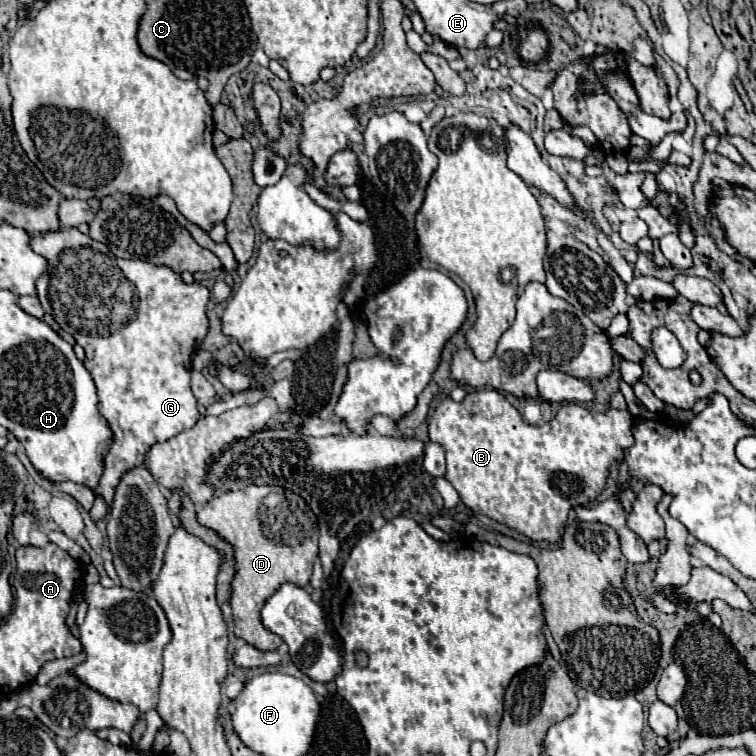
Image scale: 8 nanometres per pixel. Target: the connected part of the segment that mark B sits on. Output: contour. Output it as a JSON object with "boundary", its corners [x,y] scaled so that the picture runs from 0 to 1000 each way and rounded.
{"boundary":[[[635,516],[635,519],[622,519],[616,521],[616,526],[611,532],[601,532],[598,526],[587,526],[579,537],[577,537],[577,545],[571,548],[569,553],[569,561],[566,561],[566,579],[569,585],[577,585],[587,593],[590,598],[590,635],[601,643],[601,648],[606,651],[608,661],[624,675],[624,677],[632,677],[632,680],[640,680],[693,709],[698,709],[704,717],[717,717],[717,714],[725,714],[725,717],[735,717],[741,712],[741,698],[746,696],[749,685],[751,685],[751,677],[759,672],[759,669],[778,669],[780,664],[788,661],[788,656],[799,648],[799,640],[802,640],[802,632],[804,632],[804,619],[812,608],[823,608],[825,603],[825,595],[833,593],[839,587],[839,579],[836,579],[836,548],[831,542],[804,542],[802,548],[788,548],[783,542],[775,542],[759,532],[754,534],[746,534],[746,540],[738,542],[738,556],[733,553],[730,558],[722,558],[717,566],[714,563],[704,563],[698,558],[690,556],[690,548],[680,540],[680,537],[667,537],[667,524],[656,516]]]}

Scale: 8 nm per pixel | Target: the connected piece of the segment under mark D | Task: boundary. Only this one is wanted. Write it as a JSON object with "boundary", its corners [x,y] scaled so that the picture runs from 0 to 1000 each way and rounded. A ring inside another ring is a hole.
{"boundary":[[[328,643],[323,648],[299,651],[278,661],[259,680],[262,690],[283,701],[310,725],[310,751],[304,804],[310,812],[310,839],[331,854],[357,862],[373,847],[349,833],[344,825],[344,804],[376,770],[402,778],[413,762],[413,746],[421,738],[421,690],[407,667],[389,651],[370,643]],[[360,714],[386,714],[386,722],[362,720]]]}

